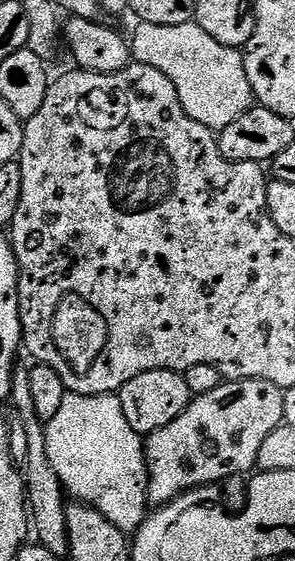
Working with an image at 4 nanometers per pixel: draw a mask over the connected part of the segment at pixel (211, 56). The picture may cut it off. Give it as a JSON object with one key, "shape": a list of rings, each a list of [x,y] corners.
{"shape":[[[143,21],[137,27],[134,41],[132,37],[133,60],[139,65],[164,71],[164,75],[172,79],[172,87],[176,87],[176,95],[180,95],[184,111],[196,119],[196,123],[204,123],[204,127],[220,131],[228,127],[228,123],[236,123],[236,119],[252,107],[254,93],[244,71],[242,49],[216,43],[216,39],[212,39],[212,35],[194,21],[180,23],[176,27]]]}

